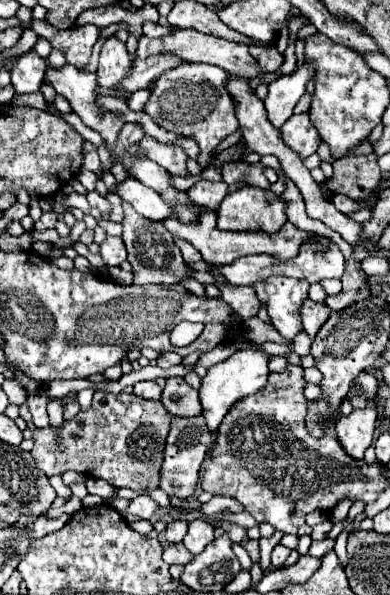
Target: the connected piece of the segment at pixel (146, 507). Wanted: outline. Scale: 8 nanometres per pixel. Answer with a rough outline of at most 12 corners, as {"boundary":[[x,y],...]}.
{"boundary":[[138,496],[126,514],[152,518],[158,504],[150,496]]}

